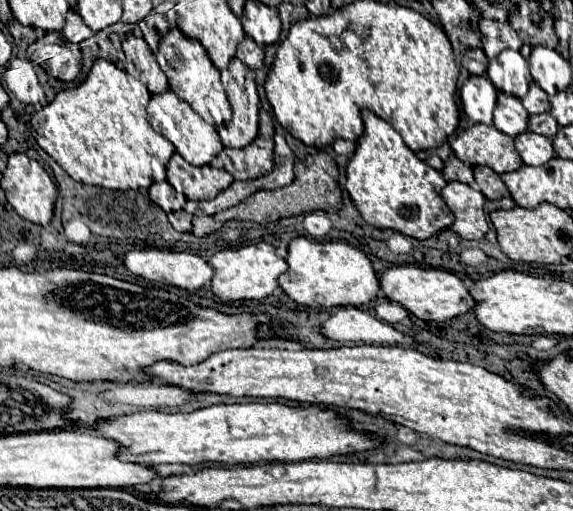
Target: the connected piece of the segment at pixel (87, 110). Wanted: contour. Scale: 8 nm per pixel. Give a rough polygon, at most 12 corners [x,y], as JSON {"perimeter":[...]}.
{"perimeter":[[97,60],[33,114],[33,138],[77,182],[165,180],[175,146],[151,94]]}

